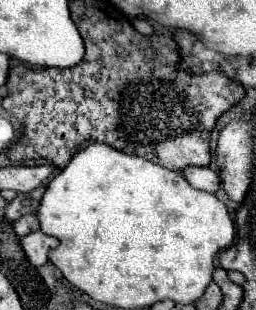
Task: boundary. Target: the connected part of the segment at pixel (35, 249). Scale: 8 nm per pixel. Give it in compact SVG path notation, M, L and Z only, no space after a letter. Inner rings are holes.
M42 230L30 232L20 242L22 242L22 248L24 248L24 252L26 252L26 256L28 256L28 260L30 260L32 266L44 266L48 262L50 250L58 246L58 240L50 238Z

